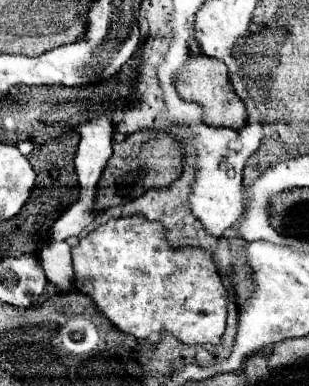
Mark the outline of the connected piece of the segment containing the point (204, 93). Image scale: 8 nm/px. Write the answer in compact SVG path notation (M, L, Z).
M192 51L188 63L184 65L184 69L176 75L174 87L178 91L178 95L184 101L196 103L202 107L204 111L204 123L206 125L216 125L216 127L230 127L230 129L240 129L246 123L246 109L244 103L236 97L230 79L228 79L228 71L226 65L218 59L212 59L208 55L202 55L200 51Z

